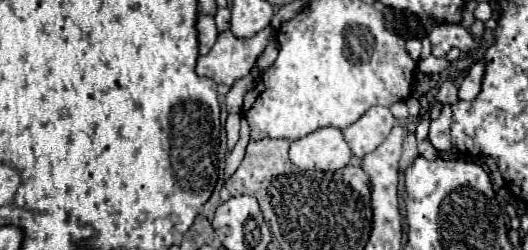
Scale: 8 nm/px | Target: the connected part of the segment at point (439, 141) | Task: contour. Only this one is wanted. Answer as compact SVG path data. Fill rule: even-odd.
M443 106L441 116L437 120L431 120L429 126L429 142L437 148L437 150L451 150L453 144L449 140L449 116L451 116L451 108Z

